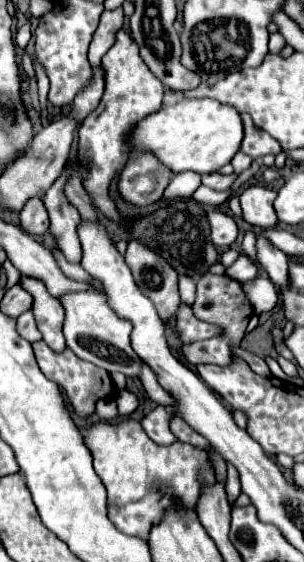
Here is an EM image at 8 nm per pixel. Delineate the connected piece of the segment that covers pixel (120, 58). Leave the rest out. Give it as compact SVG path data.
M120 29L116 33L116 43L110 47L110 51L102 57L104 67L104 95L100 99L100 105L84 119L80 125L78 137L78 163L82 165L82 183L86 191L90 193L94 205L106 213L110 219L118 221L118 213L114 207L114 201L108 199L108 185L110 179L124 167L128 155L126 155L126 143L124 135L128 135L130 127L144 119L146 115L158 111L162 107L164 87L156 75L148 69L144 59L140 59L136 41Z

